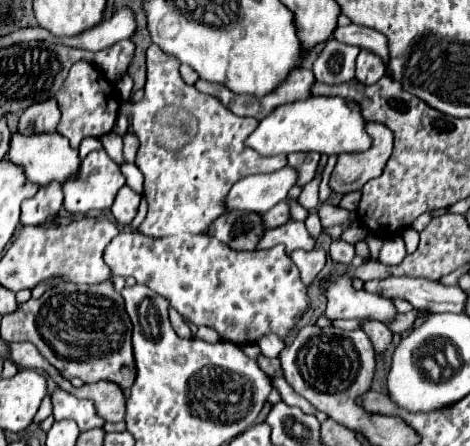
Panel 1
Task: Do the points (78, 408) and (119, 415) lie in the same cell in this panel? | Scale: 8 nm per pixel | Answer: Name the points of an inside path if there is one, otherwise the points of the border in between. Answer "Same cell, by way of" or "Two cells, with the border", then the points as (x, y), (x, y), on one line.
Two cells, with the border (69, 390), (73, 395), (76, 395), (78, 398), (92, 399), (95, 402), (97, 413), (100, 413), (101, 417), (104, 417), (106, 422)

